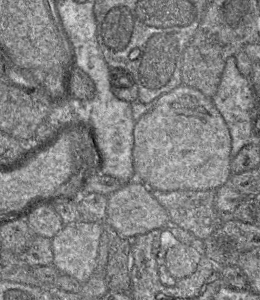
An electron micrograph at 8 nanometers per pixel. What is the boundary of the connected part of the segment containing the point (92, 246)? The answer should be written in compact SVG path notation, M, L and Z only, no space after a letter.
M79 219L66 224L51 239L53 265L85 284L97 271L98 248L103 233L102 222Z

